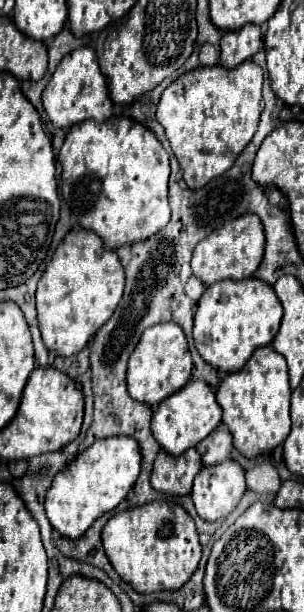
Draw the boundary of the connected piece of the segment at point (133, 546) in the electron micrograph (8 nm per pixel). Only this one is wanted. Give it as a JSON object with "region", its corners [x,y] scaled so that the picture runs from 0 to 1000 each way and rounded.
{"region":[[[539,817],[368,843],[336,866],[336,889],[382,938],[461,971],[599,961],[651,928],[664,908],[638,850],[599,827]]]}

